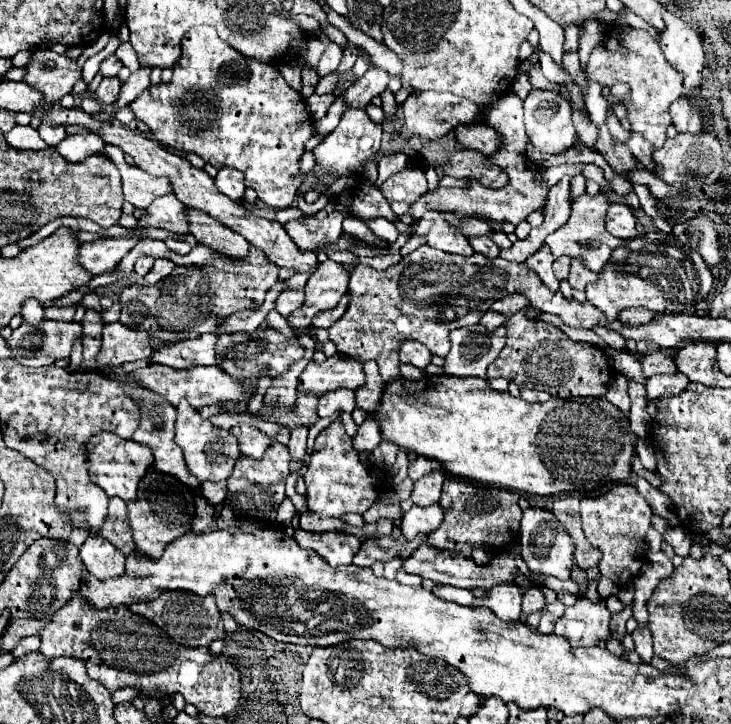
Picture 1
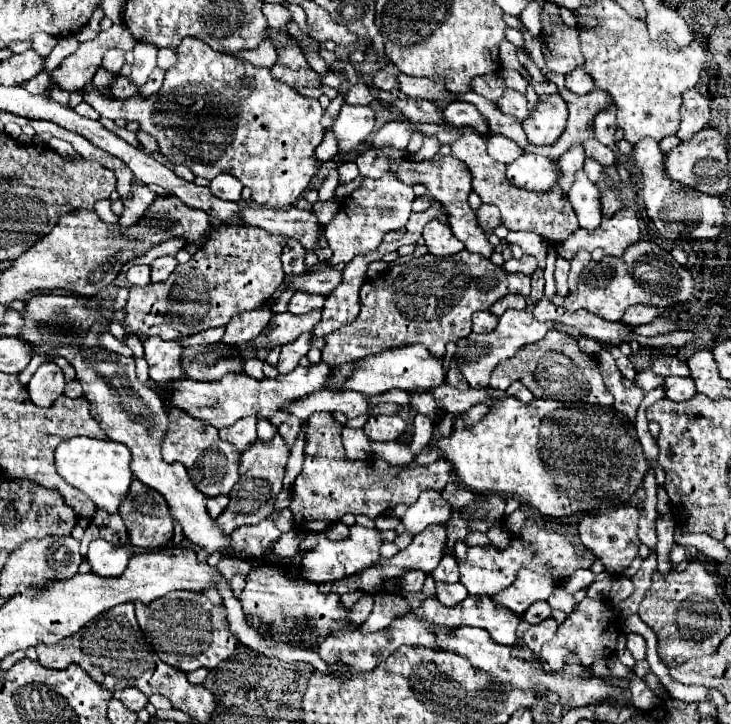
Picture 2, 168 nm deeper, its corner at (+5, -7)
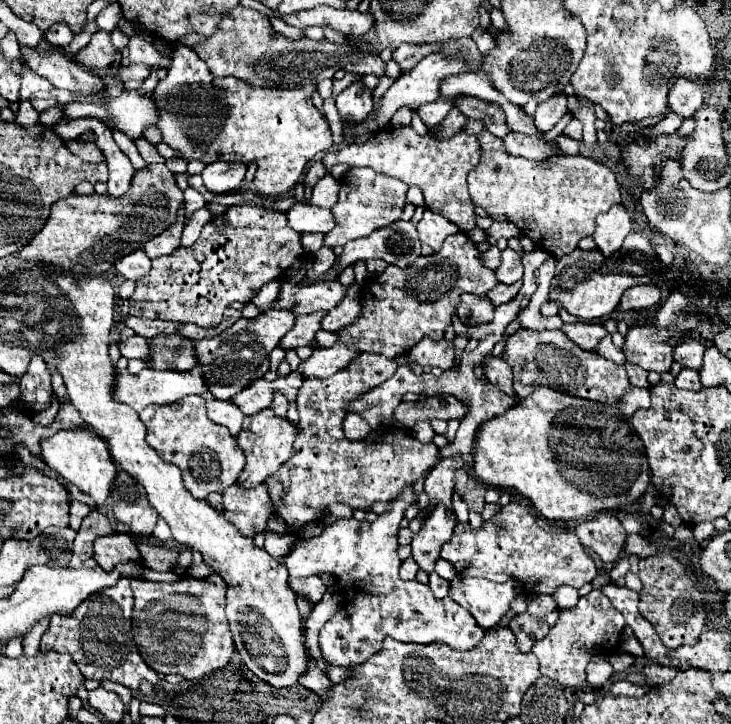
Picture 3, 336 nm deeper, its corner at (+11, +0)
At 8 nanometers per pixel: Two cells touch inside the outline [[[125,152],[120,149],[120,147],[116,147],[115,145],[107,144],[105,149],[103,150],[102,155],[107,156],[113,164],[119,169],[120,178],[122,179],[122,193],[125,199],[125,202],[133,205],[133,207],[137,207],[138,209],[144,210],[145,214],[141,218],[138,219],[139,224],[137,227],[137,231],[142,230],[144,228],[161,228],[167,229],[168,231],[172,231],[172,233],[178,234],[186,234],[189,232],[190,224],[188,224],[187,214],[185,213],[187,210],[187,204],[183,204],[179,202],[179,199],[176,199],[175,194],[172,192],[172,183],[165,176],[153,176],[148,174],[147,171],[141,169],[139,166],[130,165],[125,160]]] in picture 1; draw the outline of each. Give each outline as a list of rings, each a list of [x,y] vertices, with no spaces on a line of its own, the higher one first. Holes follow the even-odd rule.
[[[107,144],[102,153],[119,169],[125,202],[147,210],[155,199],[173,193],[172,183],[167,177],[153,176],[135,164],[130,165],[125,160],[125,154],[120,147],[111,144]]]
[[[173,193],[160,196],[138,219],[137,231],[144,228],[161,228],[176,234],[186,234],[190,229],[185,213],[187,208],[187,204],[180,203]]]

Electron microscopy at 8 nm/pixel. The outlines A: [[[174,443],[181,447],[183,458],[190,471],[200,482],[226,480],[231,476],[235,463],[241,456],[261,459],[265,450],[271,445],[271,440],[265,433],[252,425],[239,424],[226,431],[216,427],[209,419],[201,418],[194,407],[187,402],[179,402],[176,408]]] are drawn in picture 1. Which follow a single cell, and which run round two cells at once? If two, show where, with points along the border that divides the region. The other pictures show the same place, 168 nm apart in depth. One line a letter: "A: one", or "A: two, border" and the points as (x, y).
A: two, border (229, 432), (235, 437), (242, 455)

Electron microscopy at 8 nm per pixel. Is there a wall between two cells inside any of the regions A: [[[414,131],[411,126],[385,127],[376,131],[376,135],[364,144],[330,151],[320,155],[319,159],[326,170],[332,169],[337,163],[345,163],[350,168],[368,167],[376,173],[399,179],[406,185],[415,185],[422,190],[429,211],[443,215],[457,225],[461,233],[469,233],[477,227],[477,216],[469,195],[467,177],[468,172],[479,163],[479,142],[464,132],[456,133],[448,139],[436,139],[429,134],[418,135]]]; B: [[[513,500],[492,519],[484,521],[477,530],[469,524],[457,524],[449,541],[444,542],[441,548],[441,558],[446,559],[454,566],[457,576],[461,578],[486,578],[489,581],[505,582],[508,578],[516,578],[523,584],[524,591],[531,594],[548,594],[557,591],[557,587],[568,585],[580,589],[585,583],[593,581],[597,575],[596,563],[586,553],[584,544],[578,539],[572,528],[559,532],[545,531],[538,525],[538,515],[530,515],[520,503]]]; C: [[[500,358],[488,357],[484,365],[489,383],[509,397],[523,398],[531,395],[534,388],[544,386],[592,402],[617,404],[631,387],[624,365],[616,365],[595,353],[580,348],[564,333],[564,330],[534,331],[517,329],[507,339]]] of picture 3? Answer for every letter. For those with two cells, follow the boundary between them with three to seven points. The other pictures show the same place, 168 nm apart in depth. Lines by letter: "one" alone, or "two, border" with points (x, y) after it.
A: one
B: one
C: two, border (500, 358), (511, 368), (513, 388), (517, 397)

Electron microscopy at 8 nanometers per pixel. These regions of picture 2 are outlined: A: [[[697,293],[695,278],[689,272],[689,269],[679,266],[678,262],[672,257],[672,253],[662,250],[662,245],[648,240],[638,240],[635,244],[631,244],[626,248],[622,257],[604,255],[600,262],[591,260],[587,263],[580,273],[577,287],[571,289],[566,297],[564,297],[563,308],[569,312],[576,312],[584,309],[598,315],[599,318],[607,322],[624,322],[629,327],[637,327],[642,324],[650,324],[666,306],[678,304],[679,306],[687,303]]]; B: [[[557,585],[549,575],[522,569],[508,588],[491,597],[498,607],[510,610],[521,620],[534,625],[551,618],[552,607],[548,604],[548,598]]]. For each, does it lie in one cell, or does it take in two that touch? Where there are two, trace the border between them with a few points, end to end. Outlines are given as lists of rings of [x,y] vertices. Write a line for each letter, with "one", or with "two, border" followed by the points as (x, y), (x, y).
A: two, border (661, 310), (655, 305), (634, 303), (624, 312), (621, 320)
B: two, border (547, 601), (535, 601), (521, 617)

